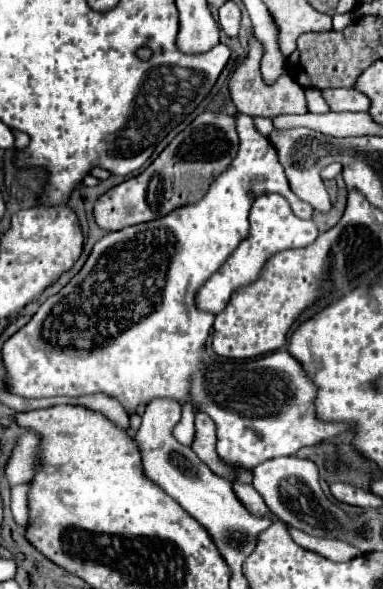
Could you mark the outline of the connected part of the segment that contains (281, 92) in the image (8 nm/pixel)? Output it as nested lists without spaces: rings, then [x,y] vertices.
[[[250,35],[248,39],[248,53],[244,57],[244,61],[236,67],[236,71],[230,77],[228,89],[230,89],[230,97],[236,105],[236,109],[244,115],[262,115],[262,117],[276,117],[276,115],[284,115],[284,113],[306,113],[306,99],[304,99],[304,89],[290,75],[282,75],[274,85],[266,85],[260,77],[260,59],[262,59],[262,43],[258,39],[254,39],[254,35]]]

